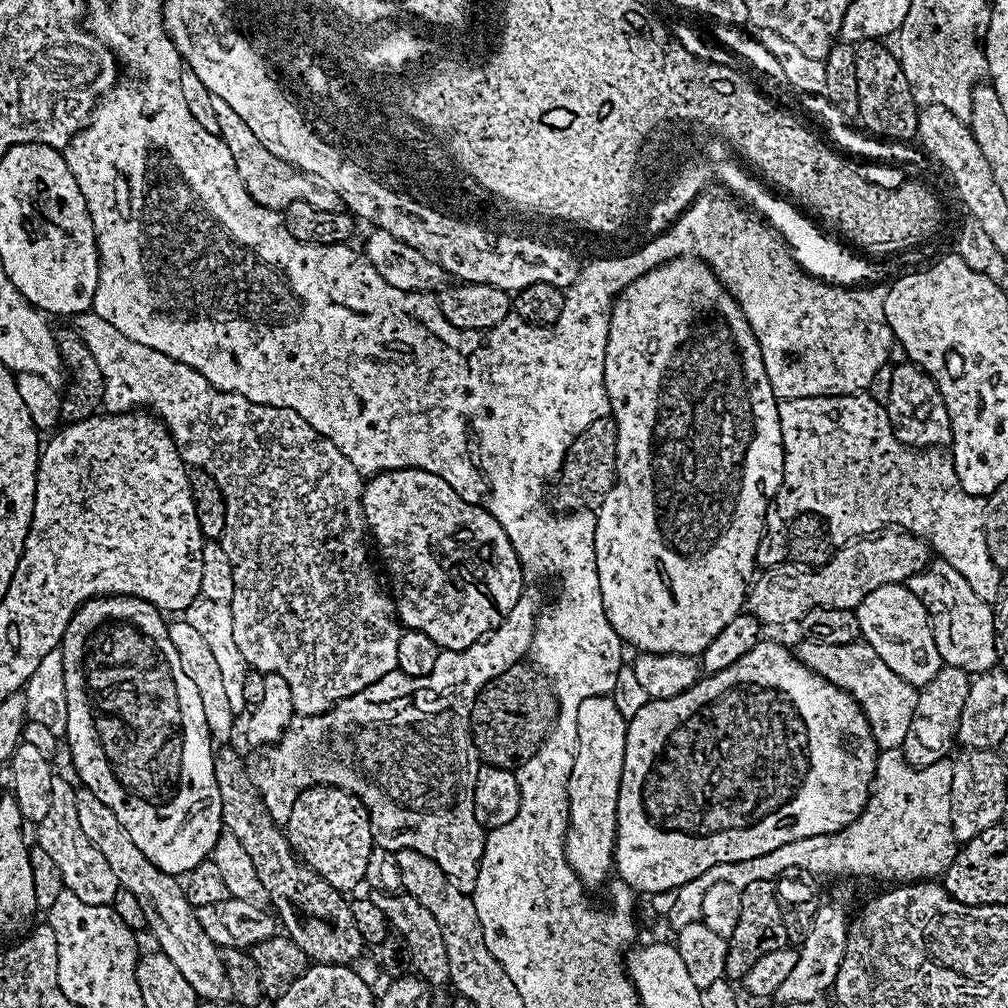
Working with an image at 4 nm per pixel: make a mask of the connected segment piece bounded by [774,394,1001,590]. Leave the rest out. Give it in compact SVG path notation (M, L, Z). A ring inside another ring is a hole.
M867 394L790 398L778 403L778 422L784 447L784 477L776 493L774 512L784 522L803 512L813 512L824 521L828 538L839 546L861 536L875 536L889 528L907 530L930 545L943 563L954 566L977 590L995 590L1001 569L994 566L986 546L984 500L968 494L958 480L951 455L940 450L905 448L890 426L887 407Z

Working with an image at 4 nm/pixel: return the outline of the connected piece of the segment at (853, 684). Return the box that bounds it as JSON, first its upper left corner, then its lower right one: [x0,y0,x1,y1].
[794,639,917,749]

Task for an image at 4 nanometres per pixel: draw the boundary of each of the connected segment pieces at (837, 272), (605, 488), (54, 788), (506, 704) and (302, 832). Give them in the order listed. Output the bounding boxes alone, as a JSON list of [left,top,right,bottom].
[[772,199,881,286],[550,415,617,513],[36,774,121,905],[472,662,556,769],[286,788,374,894]]

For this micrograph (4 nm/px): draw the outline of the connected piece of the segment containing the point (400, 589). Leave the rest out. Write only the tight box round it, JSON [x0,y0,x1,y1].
[360,468,526,652]

